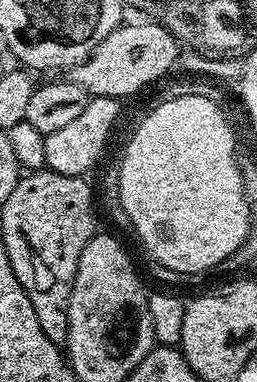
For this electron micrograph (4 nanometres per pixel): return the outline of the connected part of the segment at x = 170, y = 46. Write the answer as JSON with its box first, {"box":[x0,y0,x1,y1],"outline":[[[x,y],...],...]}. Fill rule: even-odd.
{"box":[69,20,180,100],"outline":[[[150,20],[121,24],[89,57],[72,66],[69,70],[70,81],[85,88],[88,95],[96,98],[118,98],[126,100],[130,94],[146,88],[158,78],[166,79],[172,73],[171,65],[179,58],[180,43],[164,26]],[[128,25],[128,26],[127,26]]]}

